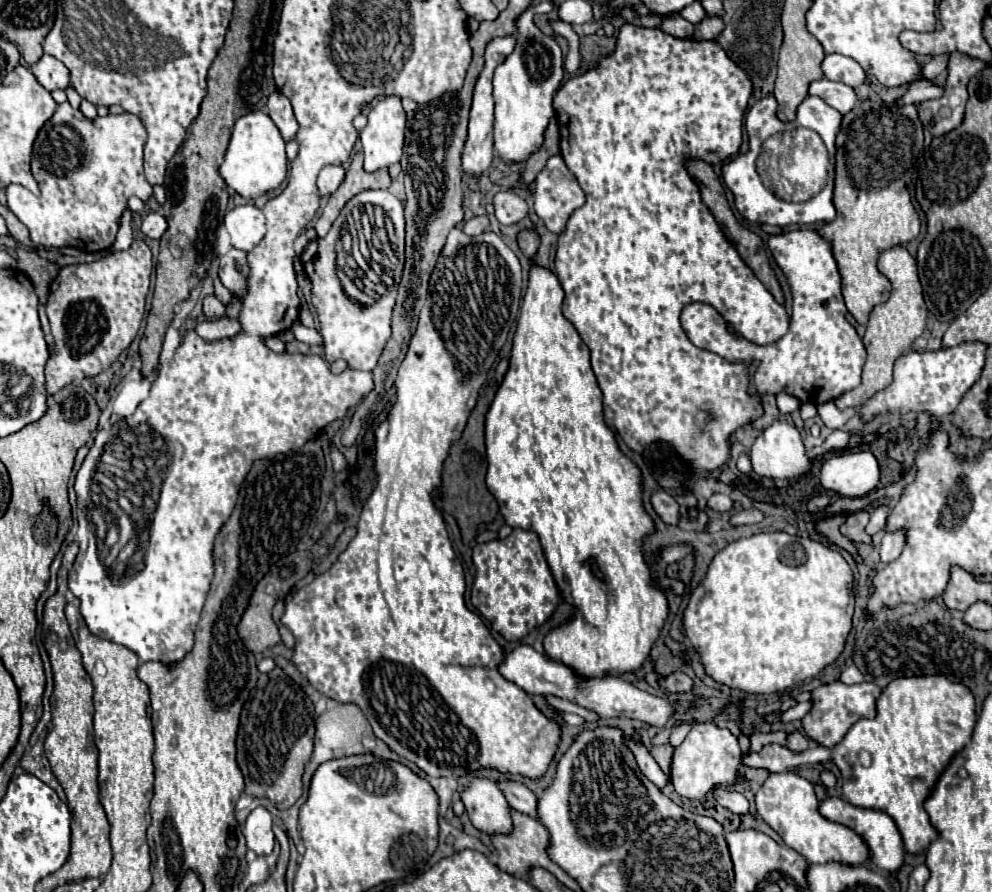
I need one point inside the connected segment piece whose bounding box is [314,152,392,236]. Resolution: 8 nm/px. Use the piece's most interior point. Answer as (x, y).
(357, 179)

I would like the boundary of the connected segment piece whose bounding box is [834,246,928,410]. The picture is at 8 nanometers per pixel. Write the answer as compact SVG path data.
M894 246L888 248L880 254L878 258L878 270L892 282L892 292L890 298L884 304L878 304L870 312L870 320L866 324L866 334L864 334L864 344L868 350L868 358L862 370L862 384L850 392L844 392L840 398L836 398L836 406L840 410L844 408L860 408L872 394L878 390L884 390L892 382L892 366L894 360L912 346L912 342L922 336L926 328L926 304L922 298L922 284L918 280L918 270L916 270L916 260L908 254L904 246Z

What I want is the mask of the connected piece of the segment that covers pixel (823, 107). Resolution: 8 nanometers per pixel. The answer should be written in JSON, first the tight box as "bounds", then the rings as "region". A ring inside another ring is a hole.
{"bounds":[794,96,842,158],"region":[[[808,96],[798,108],[794,126],[806,126],[806,128],[816,130],[824,138],[830,158],[834,158],[834,154],[836,154],[834,138],[840,128],[840,120],[842,120],[842,114],[838,110],[834,110],[832,106],[828,106],[824,100],[820,100],[816,96]]]}

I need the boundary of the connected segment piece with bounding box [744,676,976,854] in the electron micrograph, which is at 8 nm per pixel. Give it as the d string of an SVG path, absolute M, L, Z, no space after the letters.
M944 676L898 678L882 690L876 718L856 722L838 746L822 748L810 744L804 752L792 752L780 744L768 744L760 752L748 754L744 764L770 772L786 772L800 764L832 758L844 778L844 798L852 806L886 812L902 834L904 850L924 854L938 838L924 810L924 802L954 754L970 744L974 724L974 696L966 686L954 684Z

